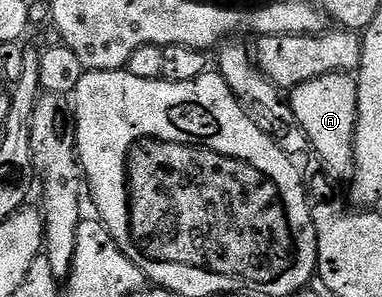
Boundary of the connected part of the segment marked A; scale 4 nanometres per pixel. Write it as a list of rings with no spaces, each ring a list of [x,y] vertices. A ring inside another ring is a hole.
[[[350,72],[330,73],[309,79],[290,90],[289,104],[297,123],[309,135],[309,143],[317,151],[323,164],[323,173],[332,182],[350,182],[355,176],[355,128],[357,127],[358,80]]]

